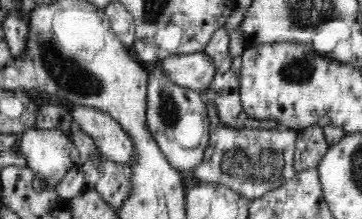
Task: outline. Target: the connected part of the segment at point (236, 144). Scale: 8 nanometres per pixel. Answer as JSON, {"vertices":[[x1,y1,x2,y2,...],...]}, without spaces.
{"vertices":[[214,102,207,103,209,141,202,161,193,169,194,179,200,183,221,183,233,188,238,195,255,201,262,195,285,186,297,173,293,168,293,155,297,132,295,130,259,128,233,128,218,118]]}

